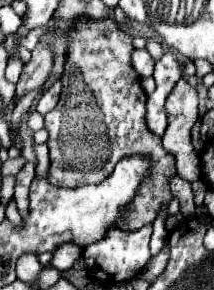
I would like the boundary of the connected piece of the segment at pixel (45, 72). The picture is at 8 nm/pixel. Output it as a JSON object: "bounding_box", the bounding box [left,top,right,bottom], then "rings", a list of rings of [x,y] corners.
{"bounding_box":[17,42,53,98],"rings":[[[39,42],[31,54],[33,58],[23,66],[23,74],[17,82],[17,98],[31,90],[37,90],[47,80],[53,68],[53,48]]]}

